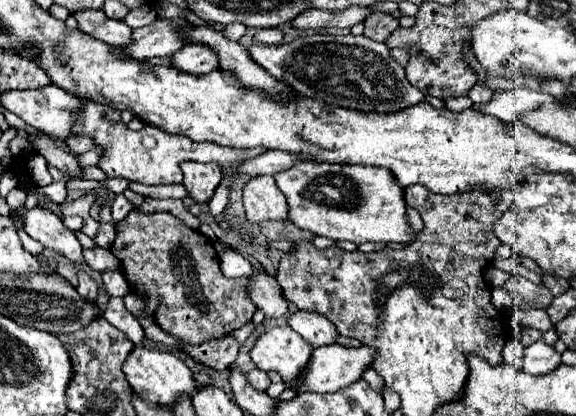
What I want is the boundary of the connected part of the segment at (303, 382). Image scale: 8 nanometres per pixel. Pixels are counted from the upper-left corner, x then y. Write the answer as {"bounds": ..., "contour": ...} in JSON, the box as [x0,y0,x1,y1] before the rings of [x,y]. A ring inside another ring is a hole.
{"bounds":[290,344,374,394],"contour":[[[328,344],[328,346],[320,346],[312,352],[312,358],[308,362],[308,366],[302,370],[302,376],[298,376],[290,388],[294,388],[296,392],[318,392],[318,394],[326,394],[326,392],[338,392],[346,386],[350,386],[352,382],[362,378],[362,372],[372,366],[372,358],[374,358],[374,350],[360,346],[360,348],[346,348],[340,344]]]}

